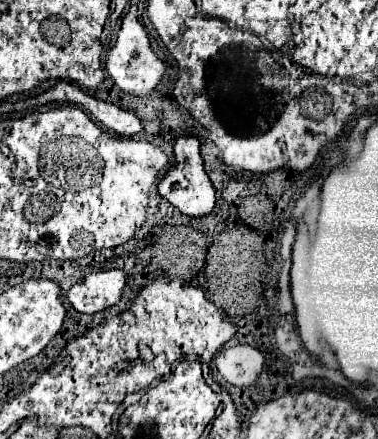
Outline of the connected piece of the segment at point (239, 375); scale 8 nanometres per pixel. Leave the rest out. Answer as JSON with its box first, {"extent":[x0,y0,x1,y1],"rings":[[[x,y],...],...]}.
{"extent":[215,343,263,387],"rings":[[[239,343],[219,351],[215,363],[225,381],[239,387],[251,387],[255,383],[255,377],[261,373],[263,355],[259,353],[259,349],[247,343]]]}

